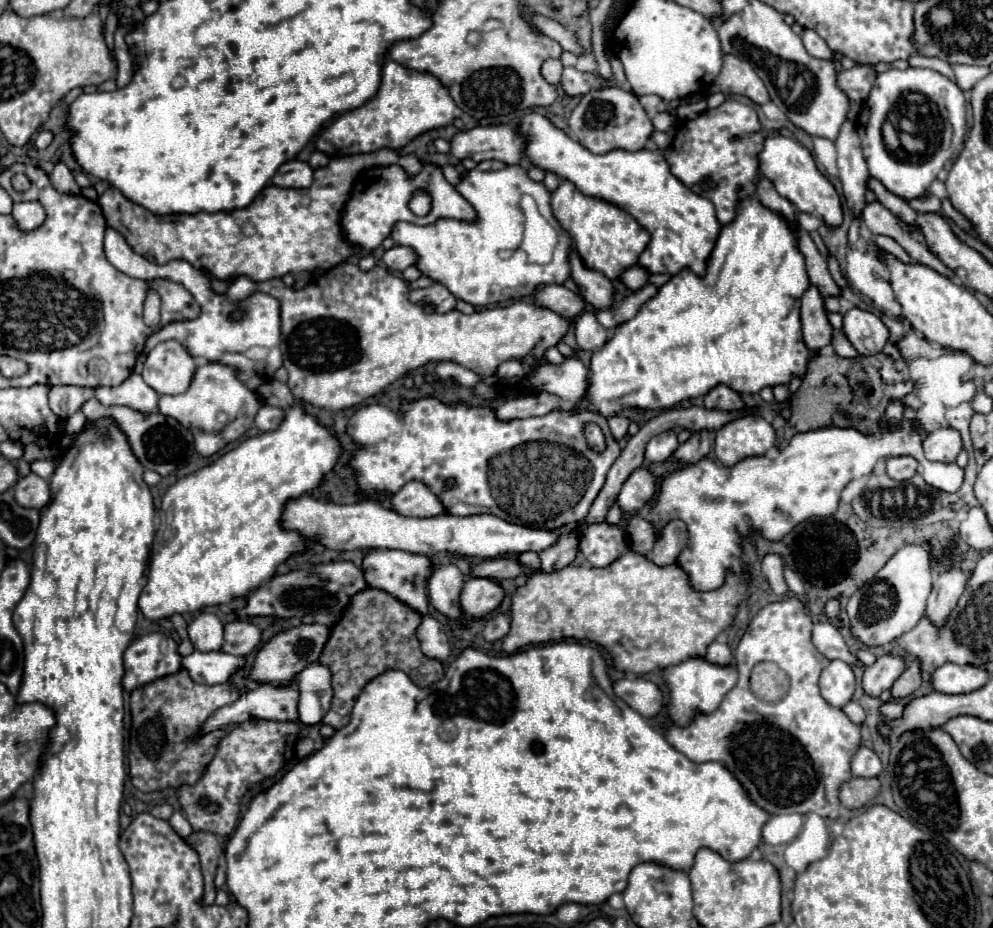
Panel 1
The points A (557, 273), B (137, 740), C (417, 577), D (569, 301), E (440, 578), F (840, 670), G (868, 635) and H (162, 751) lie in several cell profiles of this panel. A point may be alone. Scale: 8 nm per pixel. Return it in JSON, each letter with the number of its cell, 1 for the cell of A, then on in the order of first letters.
{"A":1,"B":2,"C":3,"D":4,"E":5,"F":6,"G":7,"H":2}

